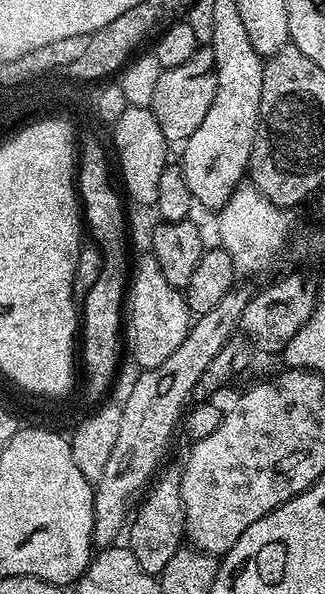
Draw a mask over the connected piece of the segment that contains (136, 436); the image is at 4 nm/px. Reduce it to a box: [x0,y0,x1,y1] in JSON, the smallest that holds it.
[92,286,250,549]

